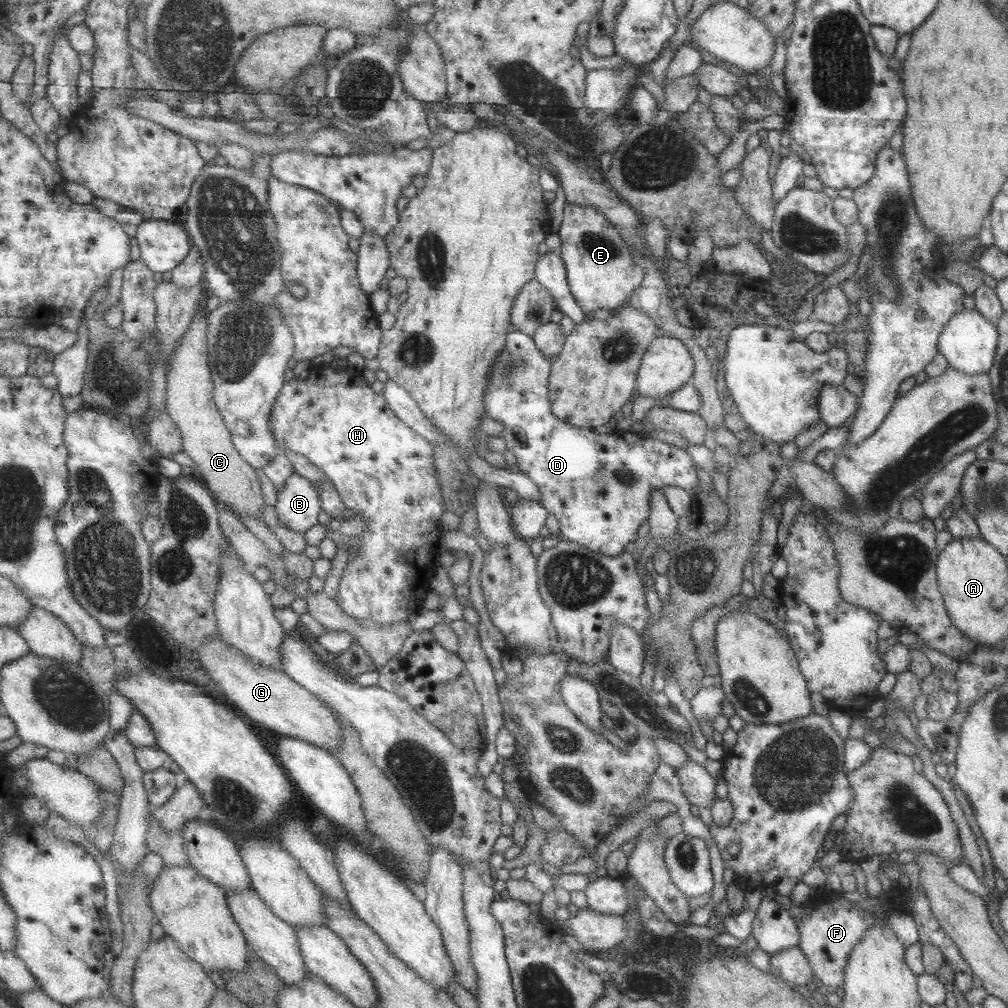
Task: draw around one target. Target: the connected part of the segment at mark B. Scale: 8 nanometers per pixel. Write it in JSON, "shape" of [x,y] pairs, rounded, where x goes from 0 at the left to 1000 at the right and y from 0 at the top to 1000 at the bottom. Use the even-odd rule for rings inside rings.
{"shape":[[[295,468],[286,477],[286,482],[276,488],[274,506],[282,521],[304,530],[317,520],[320,493],[310,476]]]}

